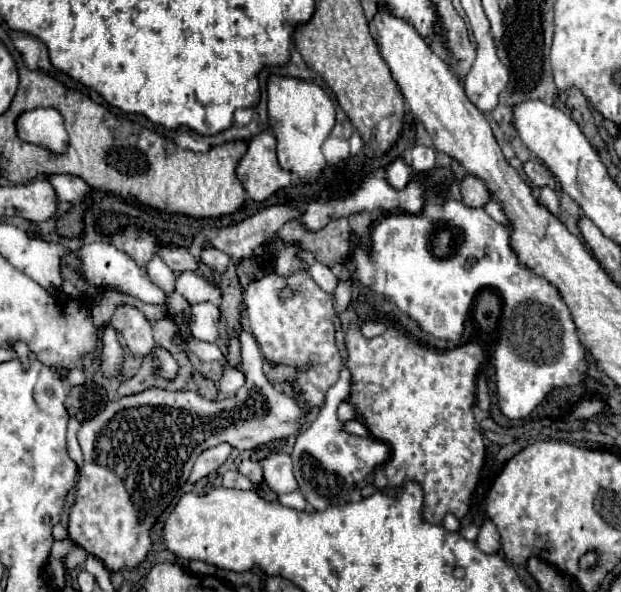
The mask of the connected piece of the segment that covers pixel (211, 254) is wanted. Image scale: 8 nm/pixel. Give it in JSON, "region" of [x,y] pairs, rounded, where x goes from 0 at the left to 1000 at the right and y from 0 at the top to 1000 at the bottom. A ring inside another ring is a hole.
{"region":[[[330,419],[330,422],[324,426],[324,446],[337,449],[340,456],[346,456],[346,463],[359,463],[359,459],[366,459],[369,446],[375,446],[375,439],[372,439],[366,429],[359,429],[356,422]]]}

